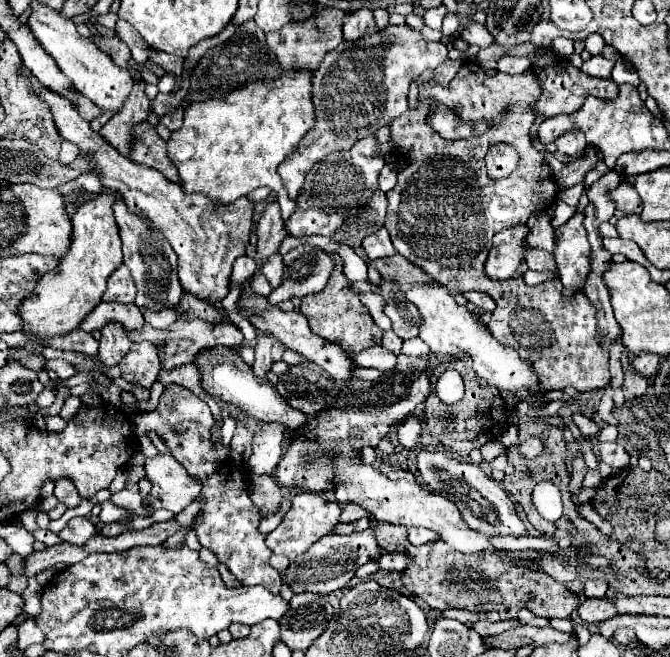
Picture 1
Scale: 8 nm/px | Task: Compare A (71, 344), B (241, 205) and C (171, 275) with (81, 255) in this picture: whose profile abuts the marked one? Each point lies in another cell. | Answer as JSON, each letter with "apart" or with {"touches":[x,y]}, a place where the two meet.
{"A":{"touches":[61,335]},"B":{"touches":[116,190]},"C":{"touches":[118,229]}}

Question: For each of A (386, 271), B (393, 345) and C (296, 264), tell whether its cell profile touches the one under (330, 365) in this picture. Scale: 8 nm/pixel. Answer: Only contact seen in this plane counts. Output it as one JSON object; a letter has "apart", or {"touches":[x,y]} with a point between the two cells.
{"A":"apart","B":"apart","C":{"touches":[268,303]}}

